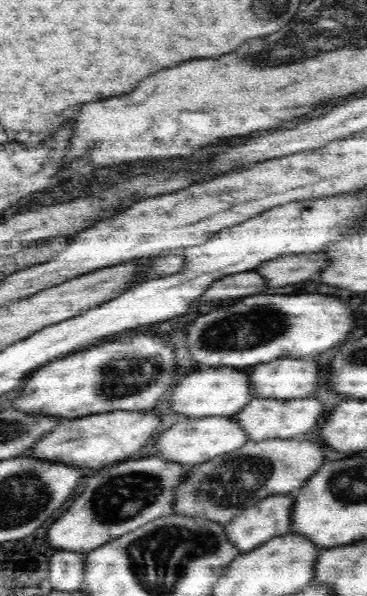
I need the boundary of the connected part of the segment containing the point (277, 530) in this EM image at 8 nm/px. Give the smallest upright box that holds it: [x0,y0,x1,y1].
[225,493,295,553]

